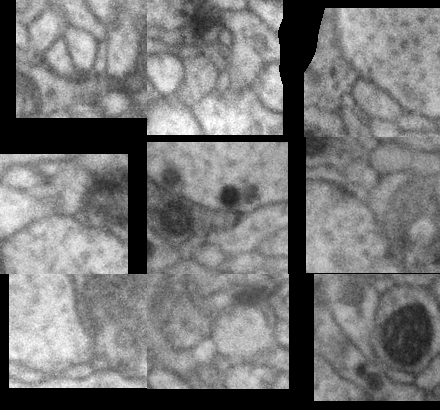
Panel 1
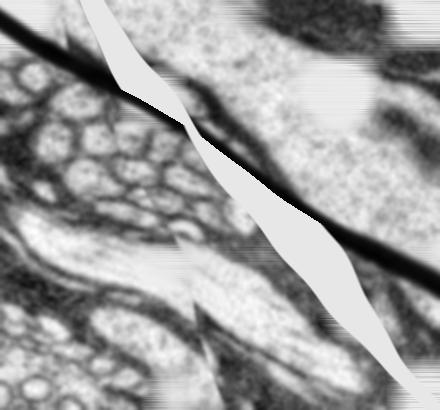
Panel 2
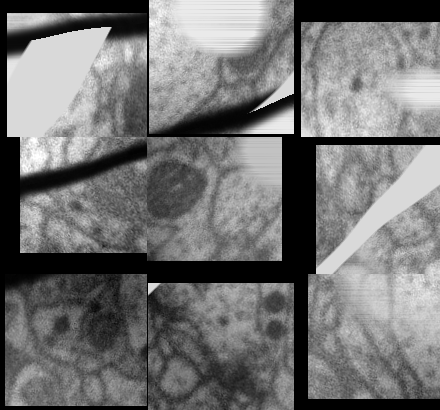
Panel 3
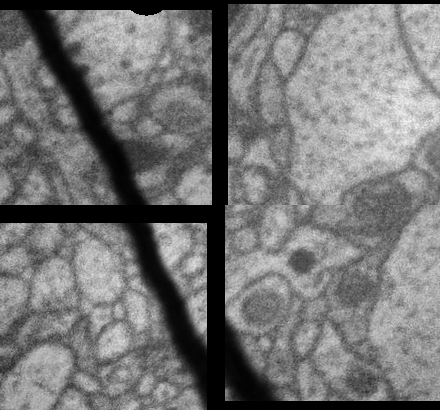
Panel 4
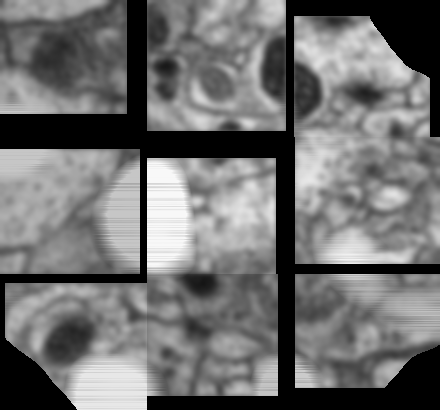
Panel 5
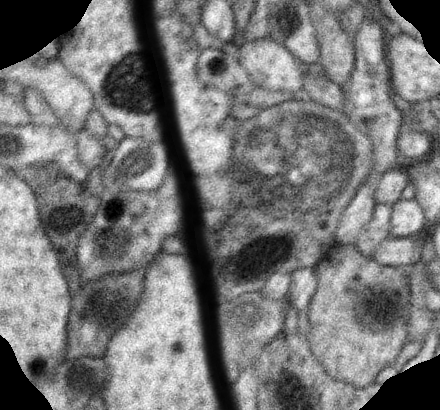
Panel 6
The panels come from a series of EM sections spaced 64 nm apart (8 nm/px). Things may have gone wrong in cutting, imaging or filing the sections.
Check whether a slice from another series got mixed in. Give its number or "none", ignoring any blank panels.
2

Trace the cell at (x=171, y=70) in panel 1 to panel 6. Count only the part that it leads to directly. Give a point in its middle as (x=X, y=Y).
(x=216, y=14)

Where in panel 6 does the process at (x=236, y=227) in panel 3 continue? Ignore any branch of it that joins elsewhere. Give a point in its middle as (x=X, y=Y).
(x=70, y=101)

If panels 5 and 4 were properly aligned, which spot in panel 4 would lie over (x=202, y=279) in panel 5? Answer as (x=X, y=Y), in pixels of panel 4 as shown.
(x=133, y=154)

